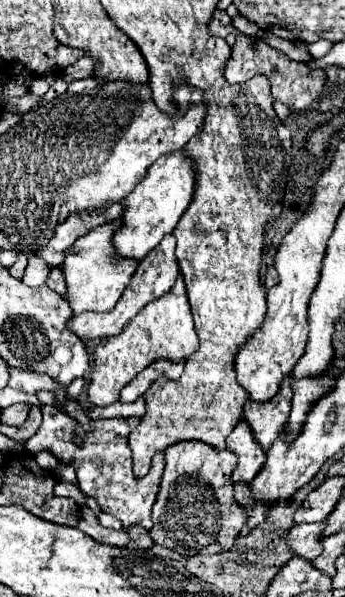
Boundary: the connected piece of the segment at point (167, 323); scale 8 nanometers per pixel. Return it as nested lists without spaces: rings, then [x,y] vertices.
[[[177,276],[173,288],[161,298],[149,302],[135,320],[129,320],[119,336],[107,338],[93,352],[91,382],[87,396],[95,406],[109,406],[119,400],[119,390],[129,384],[143,368],[153,364],[159,358],[169,358],[173,362],[185,360],[199,348],[199,338],[193,326],[193,316],[187,300],[187,290],[183,276]]]

